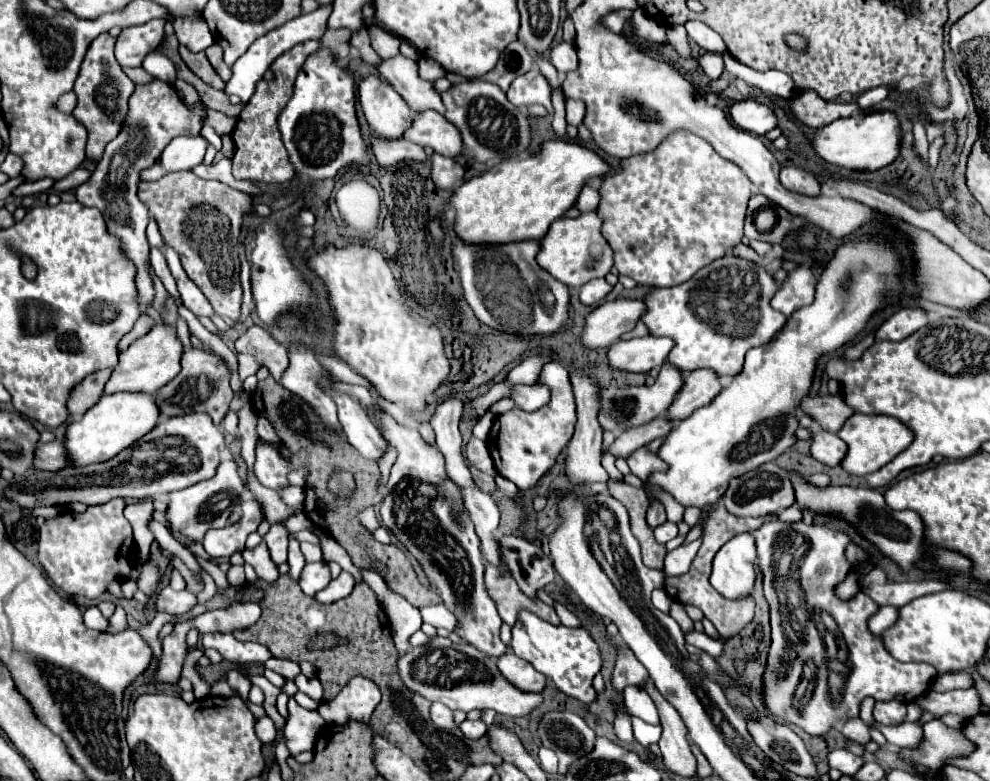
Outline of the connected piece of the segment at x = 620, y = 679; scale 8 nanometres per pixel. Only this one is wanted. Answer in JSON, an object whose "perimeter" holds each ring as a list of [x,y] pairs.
{"perimeter":[[[622,649],[618,651],[618,659],[616,659],[616,667],[612,671],[612,689],[616,693],[622,693],[624,687],[628,685],[644,685],[648,683],[648,671],[644,671],[644,665],[640,665],[636,661],[636,657],[632,655],[630,649]]]}

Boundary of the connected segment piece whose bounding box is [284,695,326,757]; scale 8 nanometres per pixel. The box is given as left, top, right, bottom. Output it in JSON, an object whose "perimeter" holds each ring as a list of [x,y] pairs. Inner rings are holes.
{"perimeter":[[[292,695],[289,696],[288,711],[290,711],[290,717],[284,727],[284,743],[290,755],[294,757],[302,751],[308,751],[308,749],[312,751],[318,731],[326,725],[326,721],[316,711],[302,709]]]}

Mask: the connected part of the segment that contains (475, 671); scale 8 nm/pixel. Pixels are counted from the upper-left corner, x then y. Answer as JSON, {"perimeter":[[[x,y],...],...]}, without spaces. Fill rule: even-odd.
{"perimeter":[[[434,637],[430,643],[436,643],[436,647],[432,645],[412,647],[398,659],[398,675],[402,683],[410,691],[420,693],[430,703],[438,701],[448,705],[450,709],[462,709],[462,711],[494,709],[496,713],[510,717],[528,715],[534,707],[542,703],[540,693],[522,693],[520,689],[512,687],[496,669],[496,661],[492,663],[492,657],[476,651],[476,647],[454,643],[446,637]],[[448,671],[460,671],[460,681],[454,679],[450,687],[446,687]]]}

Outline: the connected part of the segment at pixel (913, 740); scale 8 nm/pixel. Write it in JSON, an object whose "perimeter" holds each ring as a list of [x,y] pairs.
{"perimeter":[[[872,723],[872,729],[878,729],[886,741],[892,747],[916,747],[920,743],[922,737],[922,727],[918,727],[916,723],[900,723],[900,725],[892,725],[892,727],[880,727],[880,723]]]}

